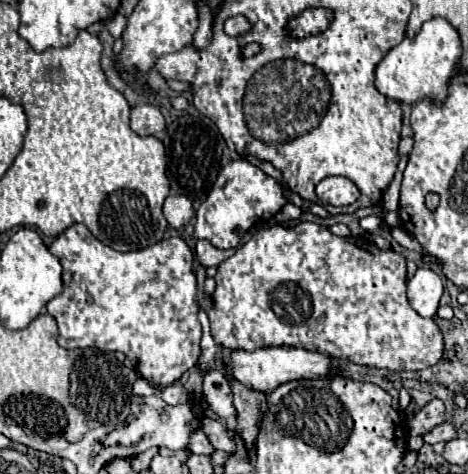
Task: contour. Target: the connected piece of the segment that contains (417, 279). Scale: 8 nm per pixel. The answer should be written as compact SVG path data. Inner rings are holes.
M420 267L416 275L408 281L408 301L412 309L422 317L434 317L438 311L438 301L442 297L440 277L426 267Z

